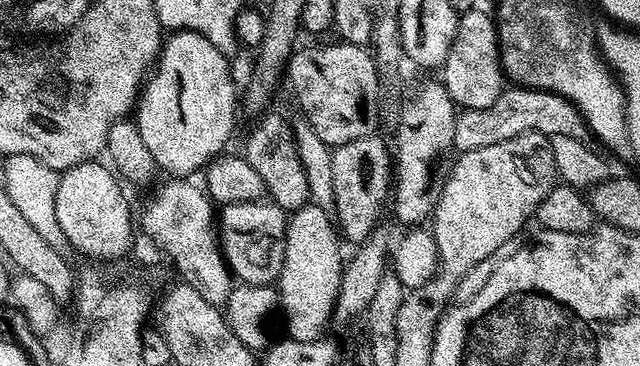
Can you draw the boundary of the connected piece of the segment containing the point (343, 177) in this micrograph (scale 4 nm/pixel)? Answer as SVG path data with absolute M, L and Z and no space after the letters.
M380 134L360 137L331 149L334 174L335 223L345 241L363 244L380 224L380 204L387 205L394 184L394 156Z

